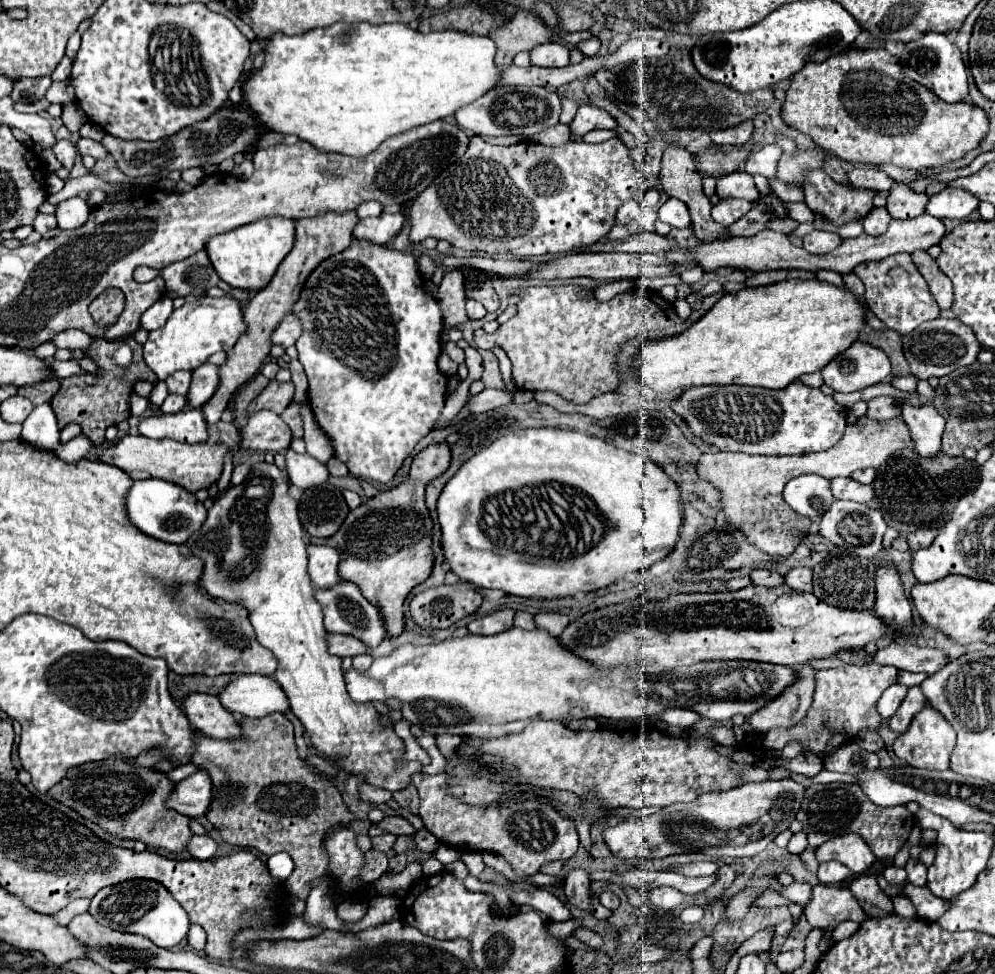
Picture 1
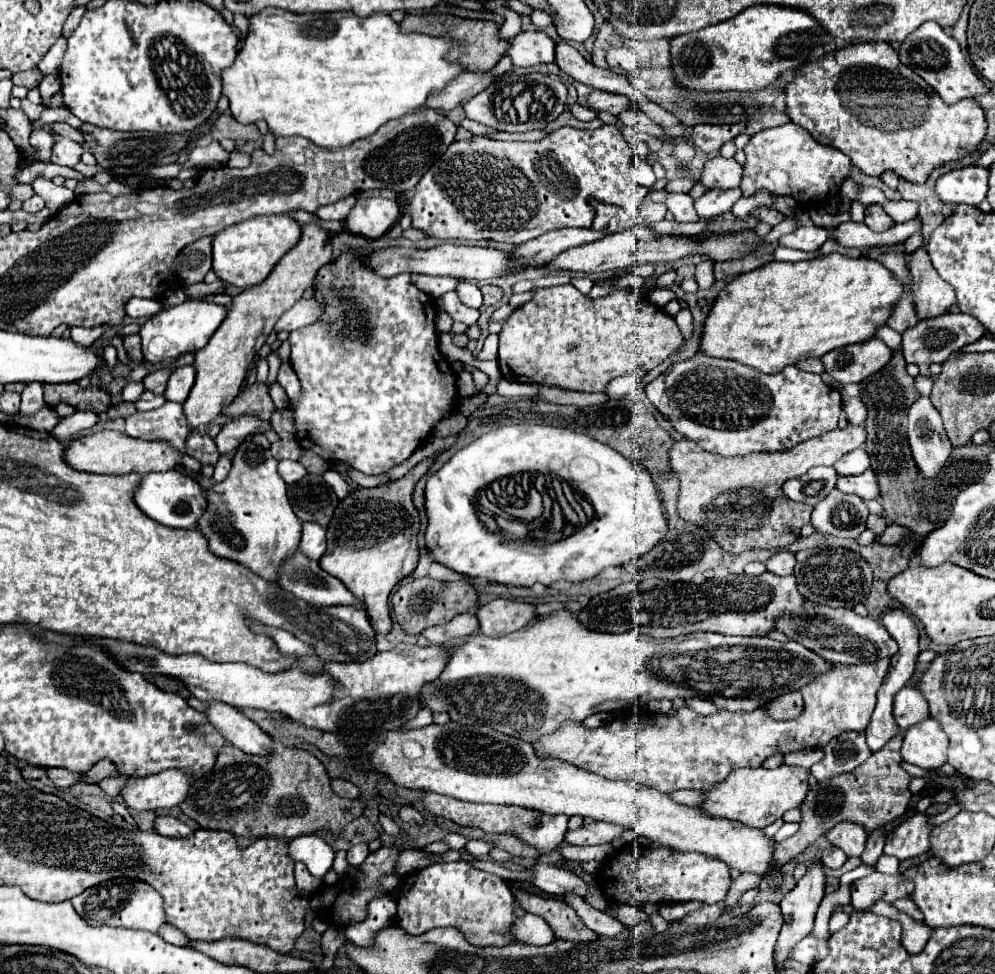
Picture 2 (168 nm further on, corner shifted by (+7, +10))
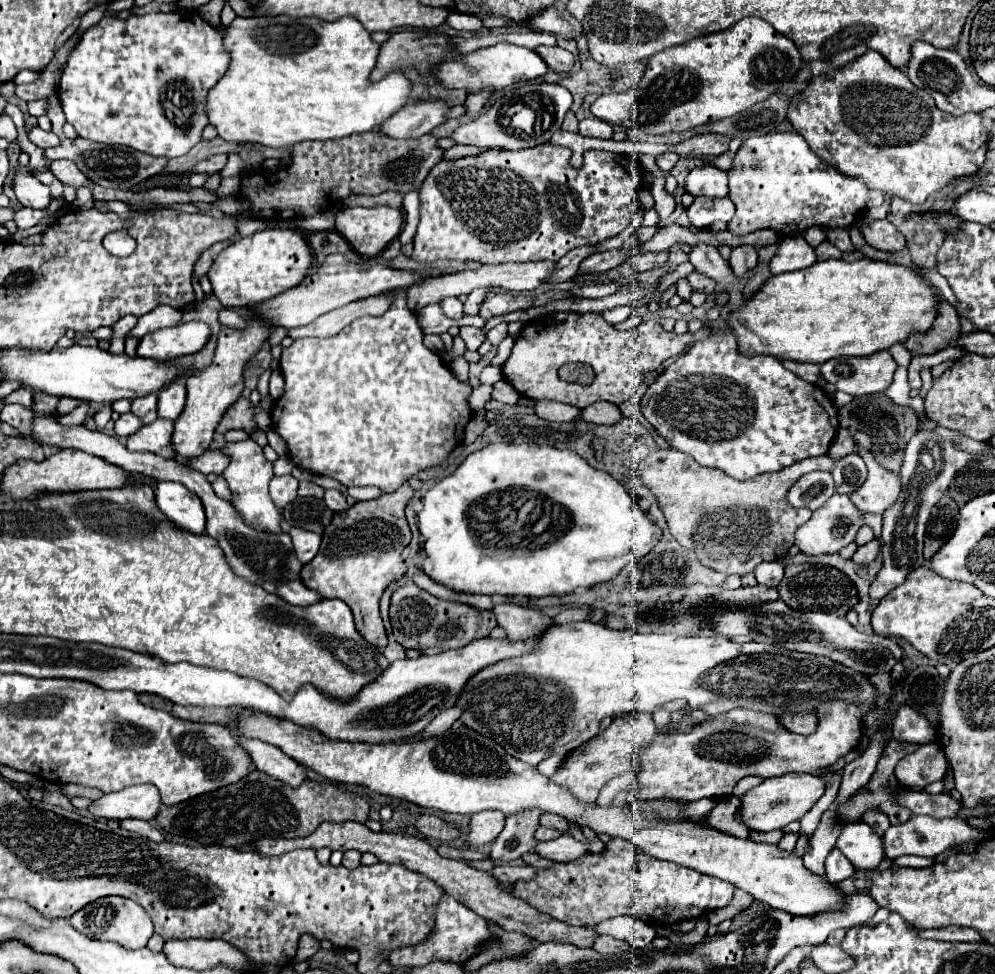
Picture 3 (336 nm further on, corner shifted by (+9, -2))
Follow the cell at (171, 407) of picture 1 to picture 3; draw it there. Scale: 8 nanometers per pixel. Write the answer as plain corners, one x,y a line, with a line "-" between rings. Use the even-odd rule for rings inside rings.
128,412
128,414
122,414
122,416
116,420
114,430
116,430
118,436
130,436
130,434
134,434
140,426
142,426
142,420
138,420
136,414

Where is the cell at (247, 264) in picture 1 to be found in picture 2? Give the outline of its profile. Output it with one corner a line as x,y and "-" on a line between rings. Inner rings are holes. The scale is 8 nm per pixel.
286,214
260,216
260,218
250,218
246,222
234,224
214,236
212,270
222,282
232,284
232,286
248,288
248,286
260,284
268,278
272,268
278,264
278,260
288,250
292,250
292,246
298,244
300,236
302,236
302,226

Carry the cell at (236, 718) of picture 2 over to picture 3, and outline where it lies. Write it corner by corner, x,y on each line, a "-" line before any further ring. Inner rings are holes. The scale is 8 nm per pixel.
240,738
240,746
250,754
254,768
282,780
284,784
298,786
306,778
304,768
296,760
290,760
280,748
254,738

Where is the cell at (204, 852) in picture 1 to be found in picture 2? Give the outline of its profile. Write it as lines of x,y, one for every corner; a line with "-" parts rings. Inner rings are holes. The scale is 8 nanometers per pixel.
158,816
154,820
154,830
162,836
172,836
172,838
182,838
192,834
192,830
174,816

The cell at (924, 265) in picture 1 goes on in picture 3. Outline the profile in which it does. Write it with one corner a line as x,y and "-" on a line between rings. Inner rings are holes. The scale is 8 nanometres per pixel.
938,298
936,302
938,302
938,316
932,328
922,334
912,334
904,342
904,346
914,354
934,354
946,348
954,340
954,336
960,334
958,312
954,310
954,306
944,298

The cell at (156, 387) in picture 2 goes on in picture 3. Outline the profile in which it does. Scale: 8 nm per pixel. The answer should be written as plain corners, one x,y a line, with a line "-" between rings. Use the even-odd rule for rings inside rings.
150,392
146,396
140,396
140,398
132,400
132,412
136,416
140,416
144,424
150,424
154,418
158,418
156,404
158,404
158,396
154,392

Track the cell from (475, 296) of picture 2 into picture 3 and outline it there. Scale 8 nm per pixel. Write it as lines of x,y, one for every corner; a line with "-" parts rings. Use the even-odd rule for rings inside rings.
444,298
444,300
440,302
440,306
442,306
442,310
444,310
444,314
446,314
448,318
460,320
460,318
464,316
464,304
462,304
458,298

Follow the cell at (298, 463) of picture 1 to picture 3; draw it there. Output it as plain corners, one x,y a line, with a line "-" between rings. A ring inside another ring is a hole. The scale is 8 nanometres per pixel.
274,476
270,482
270,496
278,508
284,508
298,496
298,480
294,476

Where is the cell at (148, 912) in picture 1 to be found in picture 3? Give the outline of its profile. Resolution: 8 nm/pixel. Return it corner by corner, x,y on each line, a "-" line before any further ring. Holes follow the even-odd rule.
106,896
86,904
76,914
70,916
70,924
84,936
90,936
94,940
114,940
130,950
146,946
150,936
154,934
154,924
152,918
146,914
146,910
138,902
122,896

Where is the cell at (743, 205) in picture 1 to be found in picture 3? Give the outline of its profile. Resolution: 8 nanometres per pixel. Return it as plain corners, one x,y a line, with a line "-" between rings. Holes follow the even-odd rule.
698,196
694,204
686,210
690,224
696,228
710,226
718,220
730,222
734,216
734,202
730,198
702,198

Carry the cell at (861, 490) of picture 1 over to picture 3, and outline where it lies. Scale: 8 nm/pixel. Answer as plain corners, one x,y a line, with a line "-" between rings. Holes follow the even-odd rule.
870,458
870,474
866,482
850,494
850,500
870,514
884,514
900,494
900,478
892,472
886,472
874,458

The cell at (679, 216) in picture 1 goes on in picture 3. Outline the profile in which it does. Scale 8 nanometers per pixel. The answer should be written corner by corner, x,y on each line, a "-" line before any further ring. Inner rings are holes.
698,242
696,246
692,246
690,254
688,254
688,260
694,264
694,268
710,278
716,280
716,284
724,286
724,288
730,288
736,278
728,266
728,262
720,256
718,248
710,246
710,244
704,244
704,242

